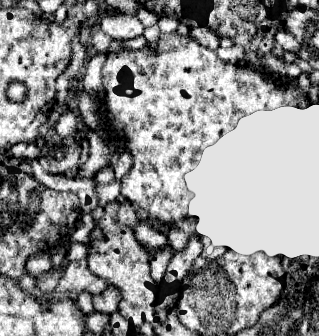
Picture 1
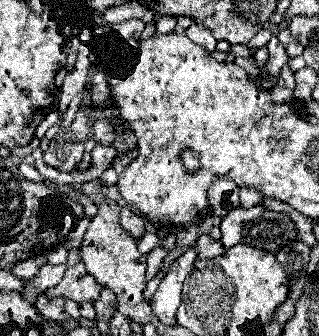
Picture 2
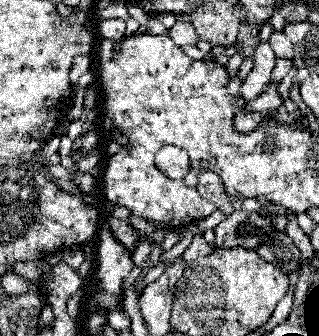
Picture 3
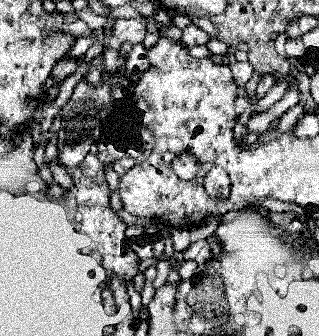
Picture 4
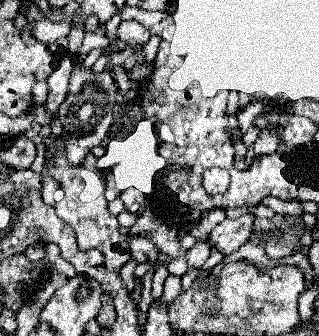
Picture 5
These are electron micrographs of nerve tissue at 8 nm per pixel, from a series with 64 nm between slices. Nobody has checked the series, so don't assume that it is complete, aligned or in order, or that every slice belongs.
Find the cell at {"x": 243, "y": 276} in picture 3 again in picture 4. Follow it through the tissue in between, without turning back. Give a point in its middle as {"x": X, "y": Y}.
{"x": 235, "y": 297}

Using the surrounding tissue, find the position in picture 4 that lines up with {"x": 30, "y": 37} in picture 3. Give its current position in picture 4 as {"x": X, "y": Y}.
{"x": 14, "y": 36}

